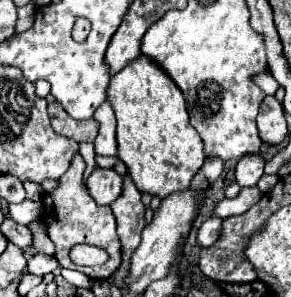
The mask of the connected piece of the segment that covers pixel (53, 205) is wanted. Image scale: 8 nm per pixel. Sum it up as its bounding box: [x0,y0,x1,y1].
[43,154,121,280]

